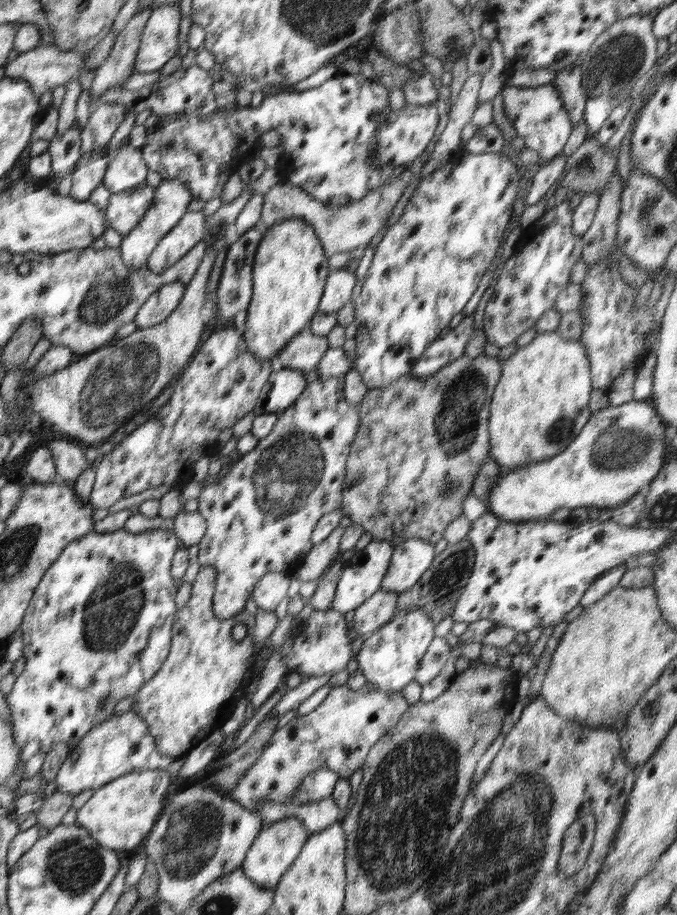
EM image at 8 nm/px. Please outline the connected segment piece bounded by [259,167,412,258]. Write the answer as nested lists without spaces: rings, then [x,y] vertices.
[[[408,167],[406,171],[402,172],[400,179],[383,184],[376,190],[371,190],[364,198],[352,204],[337,208],[325,206],[314,200],[307,192],[287,181],[278,182],[272,189],[263,194],[264,202],[259,224],[263,228],[267,228],[278,221],[301,218],[313,226],[318,242],[327,258],[334,256],[334,254],[340,254],[340,252],[350,252],[359,246],[369,245],[372,238],[380,232],[394,210],[396,202],[402,196],[403,190],[410,183],[410,177],[412,177],[411,168]]]

